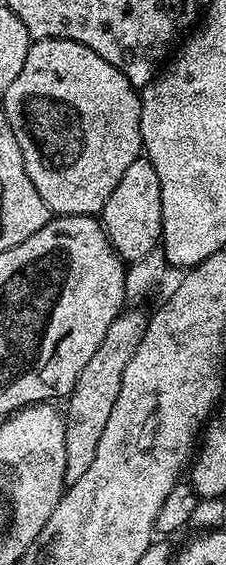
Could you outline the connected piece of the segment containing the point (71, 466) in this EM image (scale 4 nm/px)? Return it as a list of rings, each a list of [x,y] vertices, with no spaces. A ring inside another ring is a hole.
[[[132,307],[122,311],[110,323],[102,343],[98,343],[98,351],[94,351],[90,363],[82,367],[82,375],[74,383],[71,393],[66,398],[66,416],[64,418],[64,434],[66,435],[66,475],[68,485],[78,483],[90,463],[98,455],[98,443],[102,439],[102,431],[106,431],[106,422],[110,419],[110,411],[114,411],[114,403],[118,400],[118,391],[122,391],[122,371],[134,359],[134,351],[138,351],[138,343],[142,343],[142,335],[148,326],[149,314],[143,313],[140,307]]]

